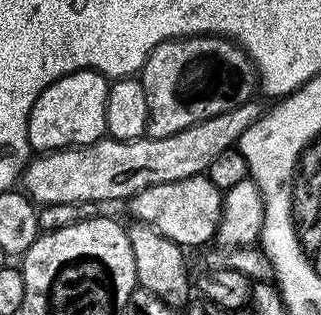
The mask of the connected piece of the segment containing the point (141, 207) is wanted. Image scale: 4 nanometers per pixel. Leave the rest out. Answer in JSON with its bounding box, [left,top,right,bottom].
[129,177,223,247]

